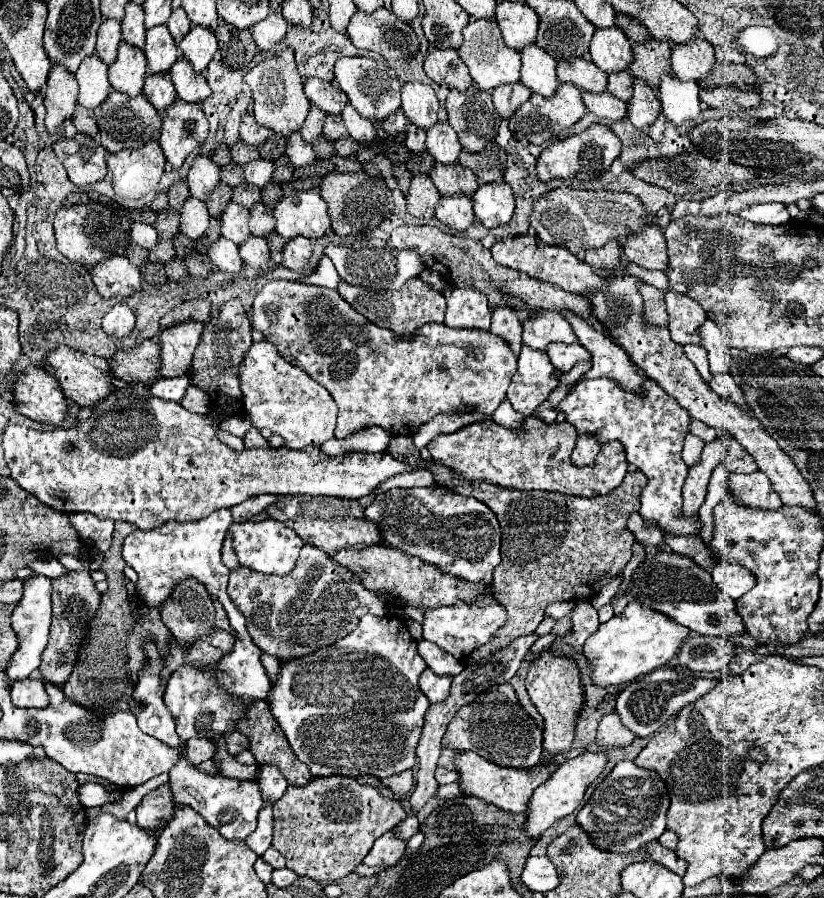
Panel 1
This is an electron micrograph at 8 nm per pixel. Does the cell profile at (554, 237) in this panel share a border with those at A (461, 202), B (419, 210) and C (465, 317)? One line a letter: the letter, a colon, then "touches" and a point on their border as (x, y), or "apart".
A: apart
B: apart
C: apart

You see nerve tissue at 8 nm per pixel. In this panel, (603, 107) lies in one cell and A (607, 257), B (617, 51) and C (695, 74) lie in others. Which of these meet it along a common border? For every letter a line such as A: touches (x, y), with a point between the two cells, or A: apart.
A: apart
B: apart
C: apart

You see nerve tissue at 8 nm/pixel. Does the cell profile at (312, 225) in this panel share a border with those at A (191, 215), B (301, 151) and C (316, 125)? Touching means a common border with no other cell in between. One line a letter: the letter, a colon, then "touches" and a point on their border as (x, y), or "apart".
A: apart
B: apart
C: apart

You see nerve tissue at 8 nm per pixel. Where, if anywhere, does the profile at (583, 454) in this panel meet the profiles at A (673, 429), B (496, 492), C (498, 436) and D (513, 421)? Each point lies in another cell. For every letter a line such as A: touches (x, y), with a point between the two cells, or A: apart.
A: touches (593, 434)
B: apart
C: touches (583, 465)
D: apart

